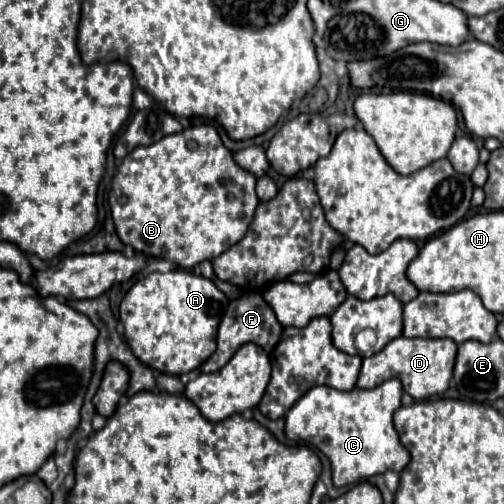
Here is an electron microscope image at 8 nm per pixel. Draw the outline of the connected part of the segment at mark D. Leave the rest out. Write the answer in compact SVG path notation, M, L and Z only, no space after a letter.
M399 336L391 340L381 352L363 358L363 368L357 380L359 388L375 388L389 378L403 382L403 390L415 400L427 400L431 396L443 394L449 388L457 356L457 344L451 338L405 338Z

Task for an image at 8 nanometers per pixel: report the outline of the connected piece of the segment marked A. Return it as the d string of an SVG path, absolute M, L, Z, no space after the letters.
M171 270L171 272L151 272L145 278L137 280L121 302L119 318L125 326L125 340L131 352L143 364L163 374L179 376L197 370L215 352L217 326L225 314L225 308L227 298L211 280L187 270Z

